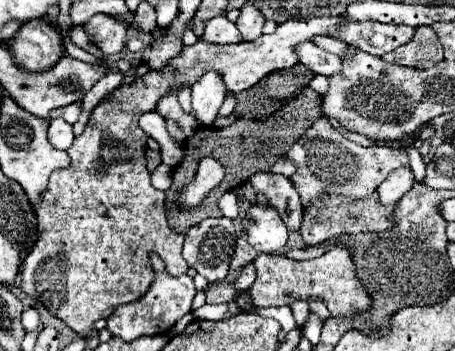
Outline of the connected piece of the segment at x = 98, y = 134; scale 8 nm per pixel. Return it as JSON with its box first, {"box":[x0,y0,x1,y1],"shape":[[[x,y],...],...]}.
{"box":[20,17,414,335],"shape":[[[315,17],[308,20],[289,19],[276,27],[274,33],[262,35],[252,43],[238,43],[238,45],[210,45],[210,43],[196,43],[192,47],[184,47],[184,53],[172,59],[172,63],[164,71],[148,71],[128,87],[120,87],[114,93],[106,95],[106,99],[94,109],[84,133],[74,139],[72,147],[68,149],[70,155],[70,169],[68,171],[54,171],[48,181],[48,189],[42,197],[42,205],[38,207],[38,227],[40,239],[36,241],[30,255],[20,265],[22,277],[22,291],[40,301],[54,317],[62,319],[70,329],[78,335],[86,335],[92,329],[92,323],[98,319],[106,319],[116,305],[130,303],[142,297],[152,281],[152,267],[148,261],[148,253],[158,253],[170,275],[184,275],[188,263],[182,259],[182,241],[184,235],[174,233],[166,221],[164,209],[164,191],[158,191],[150,185],[150,171],[146,169],[146,133],[138,127],[138,117],[144,111],[156,109],[156,101],[168,93],[170,89],[180,89],[184,83],[196,83],[200,75],[206,71],[220,71],[228,91],[240,93],[252,85],[256,85],[264,75],[280,69],[290,69],[298,63],[294,53],[294,45],[300,41],[310,41],[314,35],[330,35],[370,55],[384,55],[394,51],[396,47],[408,43],[412,39],[414,29],[408,25],[384,25],[378,21],[360,21],[360,23],[344,23],[340,17]]]}

